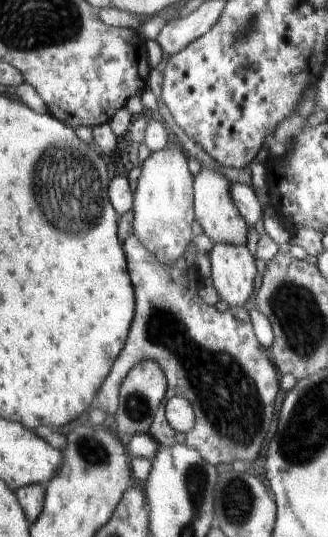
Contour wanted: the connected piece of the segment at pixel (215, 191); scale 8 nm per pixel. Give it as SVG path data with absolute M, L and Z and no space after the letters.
M203 168L194 179L194 214L204 233L213 243L245 246L249 225L233 205L228 183L219 171Z

